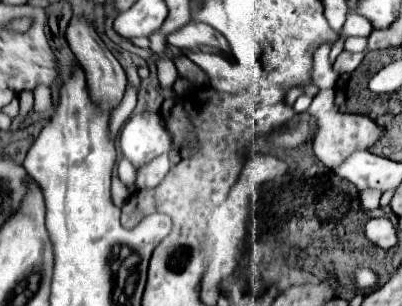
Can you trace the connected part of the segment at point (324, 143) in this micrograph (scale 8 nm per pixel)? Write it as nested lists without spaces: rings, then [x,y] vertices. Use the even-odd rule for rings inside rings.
[[[320,90],[312,104],[306,110],[308,116],[312,116],[316,120],[316,134],[312,138],[312,148],[314,154],[327,168],[336,168],[342,164],[342,160],[346,156],[350,156],[356,150],[368,150],[372,144],[378,142],[378,138],[382,136],[382,126],[378,126],[370,116],[364,114],[346,114],[336,110],[334,106],[334,90]]]

